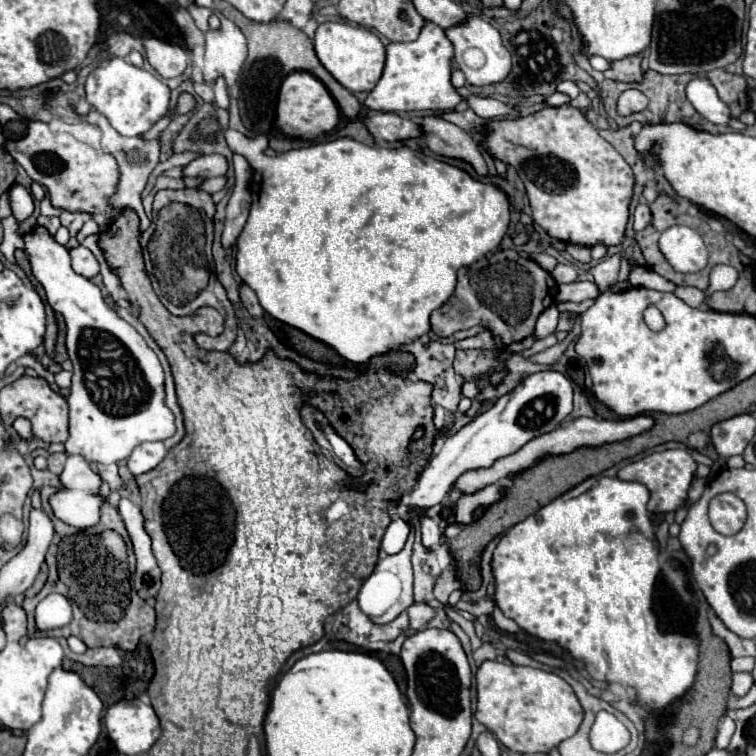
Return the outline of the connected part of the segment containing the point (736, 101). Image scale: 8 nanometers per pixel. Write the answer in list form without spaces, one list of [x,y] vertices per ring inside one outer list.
[[[722,68],[708,72],[706,74],[708,80],[714,80],[714,88],[718,90],[720,100],[732,110],[732,118],[738,118],[744,110],[748,110],[750,102],[748,102],[748,84],[742,76],[738,74],[730,74]]]

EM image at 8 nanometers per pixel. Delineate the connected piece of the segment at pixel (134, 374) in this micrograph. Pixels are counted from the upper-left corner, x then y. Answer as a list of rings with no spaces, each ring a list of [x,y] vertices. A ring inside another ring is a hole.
[[[40,224],[24,234],[24,248],[32,266],[32,274],[44,286],[48,304],[66,320],[66,350],[74,364],[72,386],[68,396],[70,406],[70,438],[66,440],[66,454],[80,454],[90,462],[112,464],[126,460],[134,446],[148,440],[164,440],[174,434],[174,414],[164,406],[164,372],[158,356],[148,348],[144,338],[104,302],[102,292],[88,278],[76,274],[70,266],[68,250],[54,240],[54,236]]]

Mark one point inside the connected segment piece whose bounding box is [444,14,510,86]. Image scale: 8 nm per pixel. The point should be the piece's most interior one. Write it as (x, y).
(473, 32)

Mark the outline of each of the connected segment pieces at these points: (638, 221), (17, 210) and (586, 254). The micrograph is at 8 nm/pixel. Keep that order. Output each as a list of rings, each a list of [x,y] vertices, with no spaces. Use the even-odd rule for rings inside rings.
[[[638,204],[634,210],[634,230],[644,230],[652,220],[652,212],[648,204]]]
[[[14,184],[8,194],[10,194],[10,206],[12,206],[14,218],[26,220],[34,210],[34,202],[32,202],[30,192],[22,184]]]
[[[568,244],[566,246],[566,252],[580,264],[588,264],[592,258],[590,258],[590,250],[586,246],[574,246],[574,244]]]

